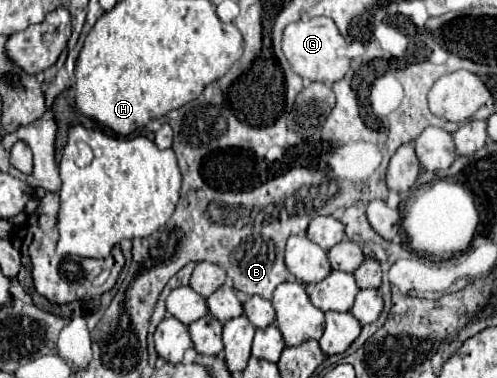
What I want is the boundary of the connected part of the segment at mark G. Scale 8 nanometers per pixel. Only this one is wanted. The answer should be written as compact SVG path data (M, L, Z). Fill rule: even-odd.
M302 18L290 24L284 30L284 38L282 38L282 50L292 70L306 80L326 82L326 84L342 80L344 74L348 72L350 58L346 56L346 46L348 44L332 18Z

